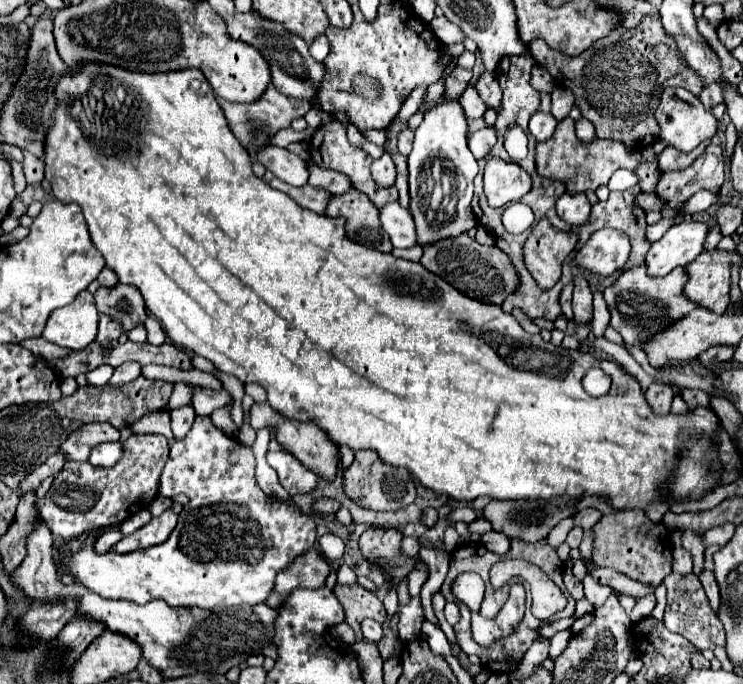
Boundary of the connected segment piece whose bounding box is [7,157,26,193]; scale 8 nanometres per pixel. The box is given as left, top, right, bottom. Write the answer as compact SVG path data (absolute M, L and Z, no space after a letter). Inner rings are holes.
M7 157L7 161L12 168L12 177L14 177L14 189L16 189L16 193L20 193L20 191L24 191L24 187L26 187L23 165L16 161L12 161L10 157Z

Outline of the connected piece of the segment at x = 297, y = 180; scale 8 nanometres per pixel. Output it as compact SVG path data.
M266 145L258 149L258 161L272 171L278 179L302 187L308 183L308 165L288 149L276 147L276 145Z

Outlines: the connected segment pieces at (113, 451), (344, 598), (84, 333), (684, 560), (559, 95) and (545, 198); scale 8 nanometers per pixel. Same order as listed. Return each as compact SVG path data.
M120 441L102 443L102 445L94 447L88 463L96 465L96 467L114 467L114 463L118 463L122 459L122 455L124 455L124 447Z
M336 585L334 595L342 603L344 621L352 627L358 641L364 639L361 632L361 623L364 619L374 619L374 621L388 619L382 601L374 593L370 593L368 589L360 587L360 585L352 585L352 587Z
M82 291L70 305L50 313L42 337L60 347L80 351L96 339L96 333L98 313L94 307L94 297L92 293Z
M676 549L674 551L674 561L672 561L672 571L680 573L680 575L688 575L692 573L692 559L690 553L686 549Z
M566 87L554 89L554 93L552 93L552 115L554 115L554 119L560 121L560 119L568 117L572 107L574 107L574 93Z
M530 171L532 179L534 179L534 187L532 191L524 197L524 203L528 203L530 207L534 207L534 213L536 213L536 221L540 219L548 219L558 231L568 231L568 225L562 223L556 215L556 209L552 207L554 205L554 193L546 193L546 183L554 183L552 179L538 179L534 171Z

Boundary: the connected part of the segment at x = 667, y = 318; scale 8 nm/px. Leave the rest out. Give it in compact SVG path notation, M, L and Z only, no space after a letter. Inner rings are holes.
M632 267L620 275L620 279L604 289L604 299L612 315L610 325L624 337L626 345L642 347L656 333L672 327L678 319L686 317L690 311L700 307L684 295L688 283L688 273L684 267L670 271L664 277L650 277L646 267Z

